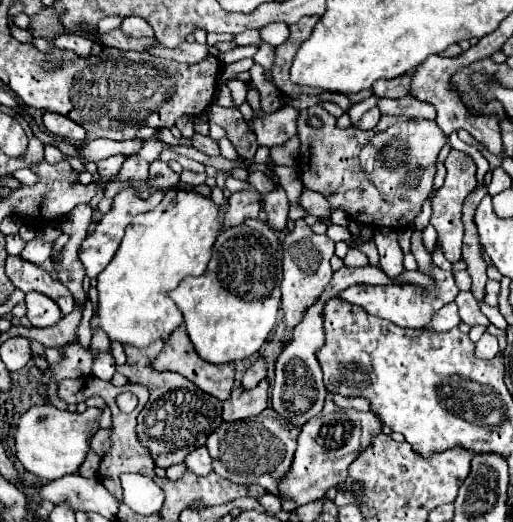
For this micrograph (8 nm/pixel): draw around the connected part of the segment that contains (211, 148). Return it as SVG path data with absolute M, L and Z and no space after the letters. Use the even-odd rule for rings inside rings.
M193 134L193 146L203 152L203 154L209 154L209 156L219 156L219 146L215 140L211 140L209 136L201 136L201 134Z

